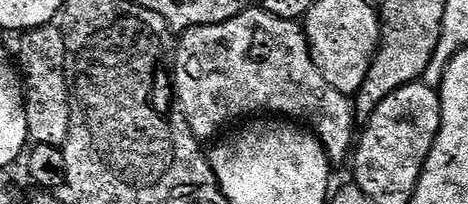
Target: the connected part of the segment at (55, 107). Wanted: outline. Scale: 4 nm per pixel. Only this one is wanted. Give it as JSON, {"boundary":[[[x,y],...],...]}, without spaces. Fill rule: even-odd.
{"boundary":[[[49,24],[23,31],[18,70],[24,87],[24,111],[29,139],[35,144],[63,147],[70,132],[70,96],[66,80],[66,42],[59,25]]]}

